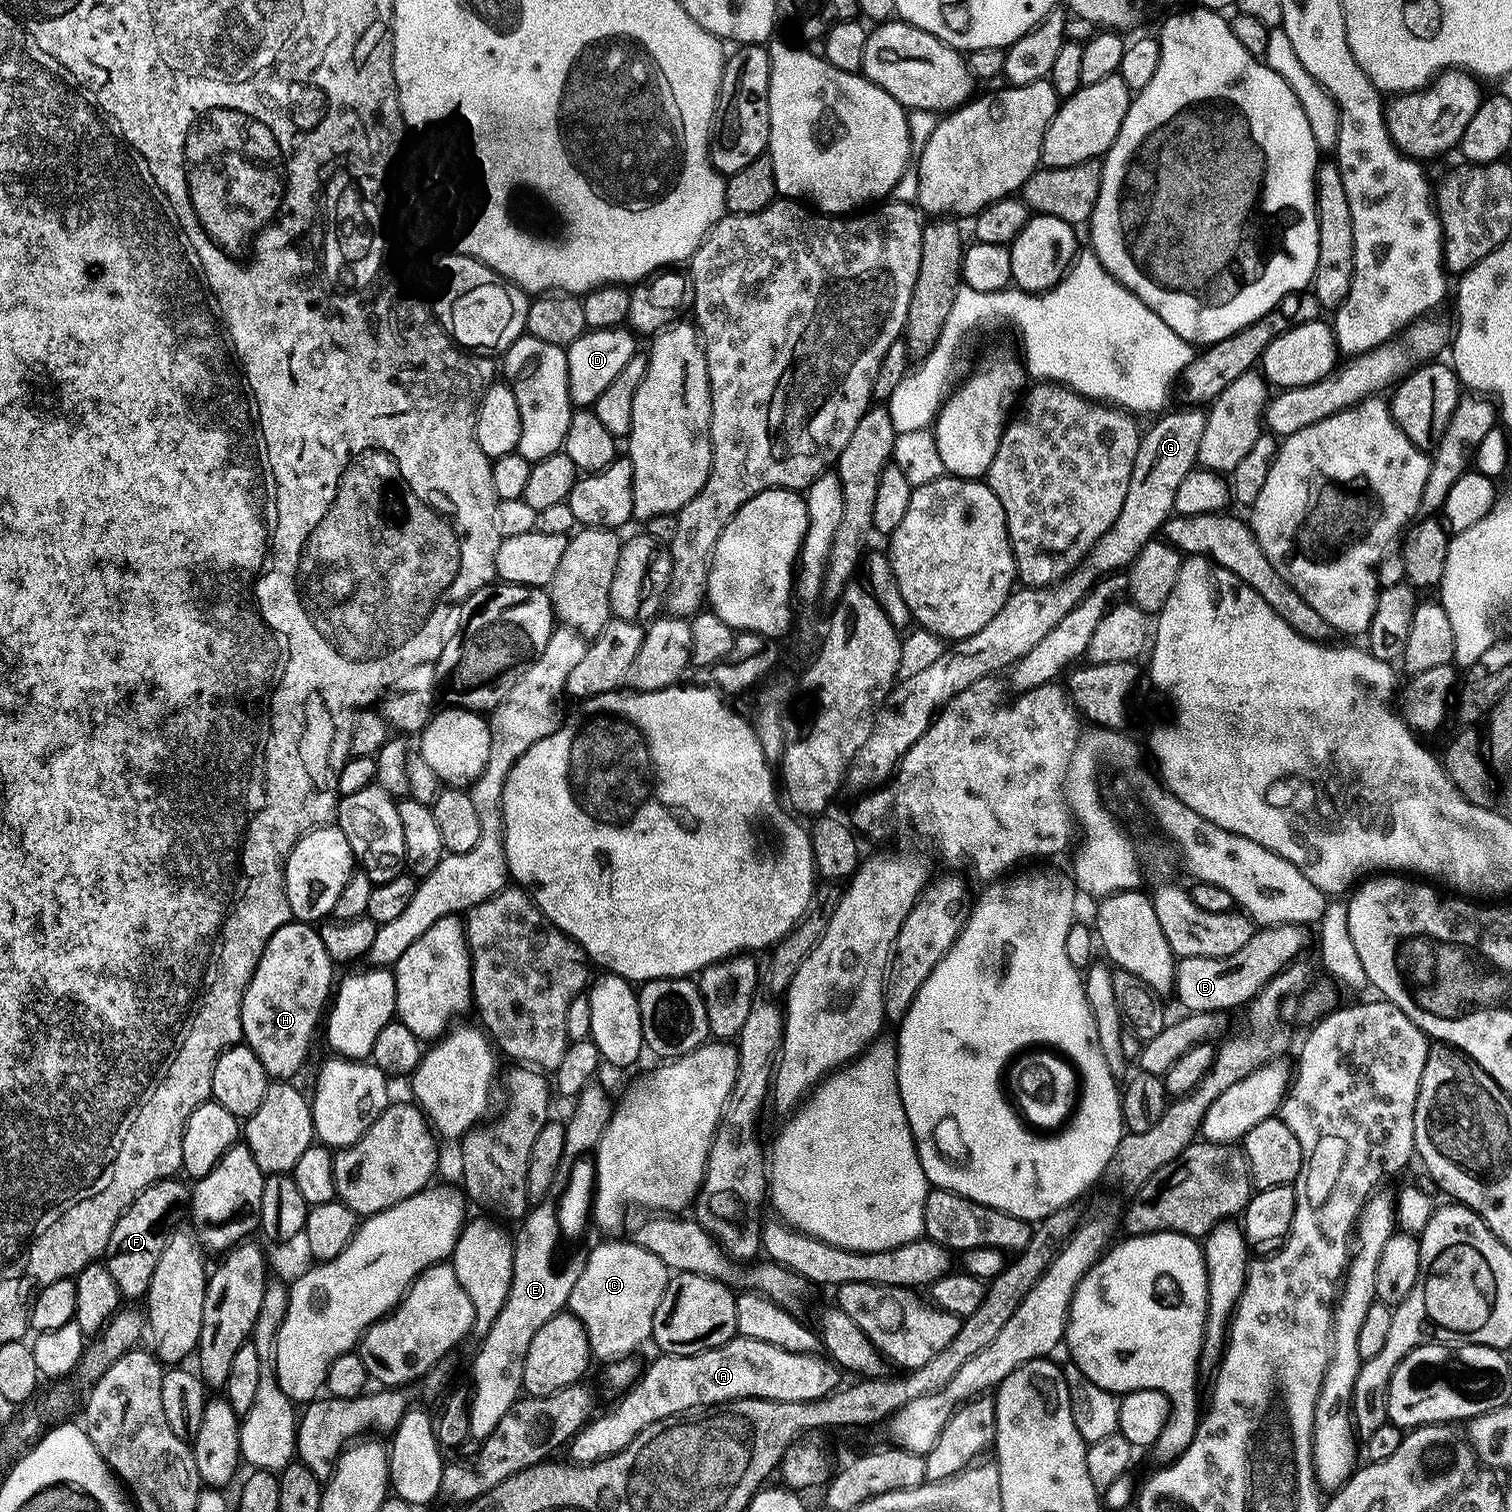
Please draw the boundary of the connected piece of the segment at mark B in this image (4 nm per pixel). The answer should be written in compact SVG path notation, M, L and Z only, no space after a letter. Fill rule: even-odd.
M1279 924L1276 928L1260 928L1253 931L1250 942L1238 950L1238 954L1230 954L1230 958L1183 958L1176 966L1175 999L1180 999L1180 1004L1188 1014L1197 1012L1230 1012L1234 1008L1247 1009L1249 1004L1274 978L1278 978L1284 969L1291 967L1299 961L1304 951L1308 948L1309 929L1302 924Z

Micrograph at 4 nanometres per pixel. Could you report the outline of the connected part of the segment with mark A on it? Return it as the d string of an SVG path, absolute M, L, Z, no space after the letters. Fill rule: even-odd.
M735 1337L730 1343L692 1357L663 1355L643 1373L636 1387L623 1395L623 1400L610 1414L597 1417L583 1429L570 1446L571 1459L579 1464L596 1464L620 1453L654 1422L683 1415L691 1410L720 1407L736 1400L778 1401L801 1404L822 1400L841 1387L841 1369L823 1355L803 1356L786 1352L756 1339Z

